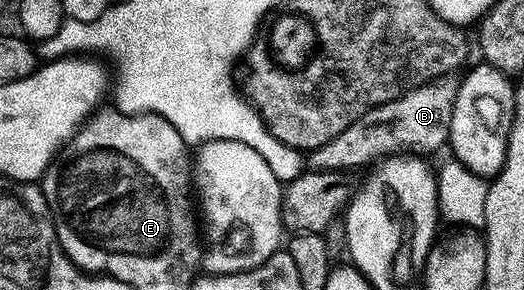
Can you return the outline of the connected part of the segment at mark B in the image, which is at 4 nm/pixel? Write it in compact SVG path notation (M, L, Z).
M456 74L442 75L432 83L424 83L422 87L406 91L397 99L372 107L363 113L363 117L347 125L339 137L331 137L331 141L308 152L308 166L318 171L349 173L352 167L368 168L390 155L425 153L421 151L433 151L441 146L444 148L449 138L449 122L458 86Z

